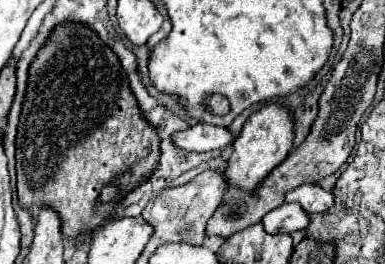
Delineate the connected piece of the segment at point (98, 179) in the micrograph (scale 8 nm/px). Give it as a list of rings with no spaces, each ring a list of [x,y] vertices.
[[[65,24],[61,28],[57,28],[53,32],[53,36],[47,40],[45,48],[37,54],[35,62],[31,64],[31,72],[29,72],[29,84],[27,84],[27,96],[25,96],[25,104],[23,104],[23,112],[21,112],[21,122],[19,122],[19,132],[17,132],[17,196],[19,196],[19,204],[27,206],[27,210],[31,210],[31,214],[35,214],[37,210],[41,210],[41,206],[51,206],[51,210],[55,210],[59,214],[59,218],[63,218],[63,238],[69,242],[75,242],[81,234],[93,232],[95,228],[99,228],[99,224],[103,224],[113,210],[123,202],[119,198],[119,202],[111,202],[111,206],[99,206],[99,190],[103,190],[103,186],[107,186],[107,182],[119,182],[119,186],[123,186],[123,190],[127,190],[127,194],[131,190],[135,190],[137,186],[141,186],[143,182],[147,182],[153,172],[159,166],[159,138],[157,132],[151,124],[147,124],[141,118],[137,100],[131,94],[129,88],[129,80],[125,76],[125,70],[121,68],[117,56],[99,40],[99,36],[81,26],[81,24]]]

